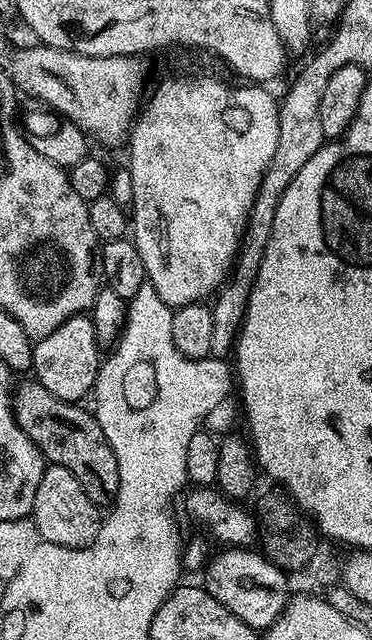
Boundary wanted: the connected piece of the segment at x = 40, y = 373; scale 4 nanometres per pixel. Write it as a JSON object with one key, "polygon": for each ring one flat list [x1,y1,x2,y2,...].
{"polygon":[[89,315,73,316,68,318,52,334,41,337,34,344,34,362,32,365,33,379,48,394,56,394,56,398,71,402,82,402,93,393,94,383,98,377,100,367,100,345,96,338,94,324]]}

